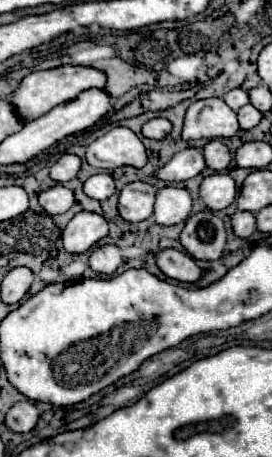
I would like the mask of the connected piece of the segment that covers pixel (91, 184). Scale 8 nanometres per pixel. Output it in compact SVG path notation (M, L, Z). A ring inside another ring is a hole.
M103 172L103 174L95 174L95 176L87 178L83 188L85 188L85 194L89 198L105 200L105 198L109 198L115 192L115 182L113 182L113 178L109 174Z

